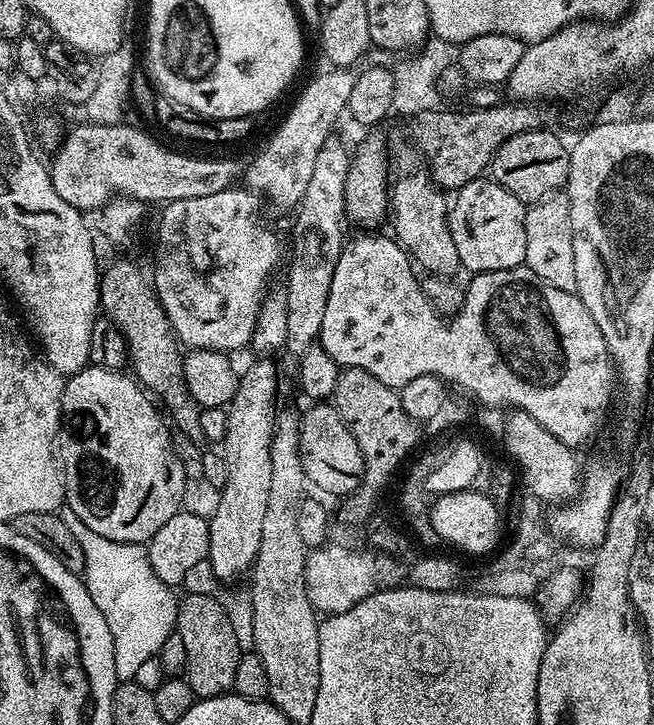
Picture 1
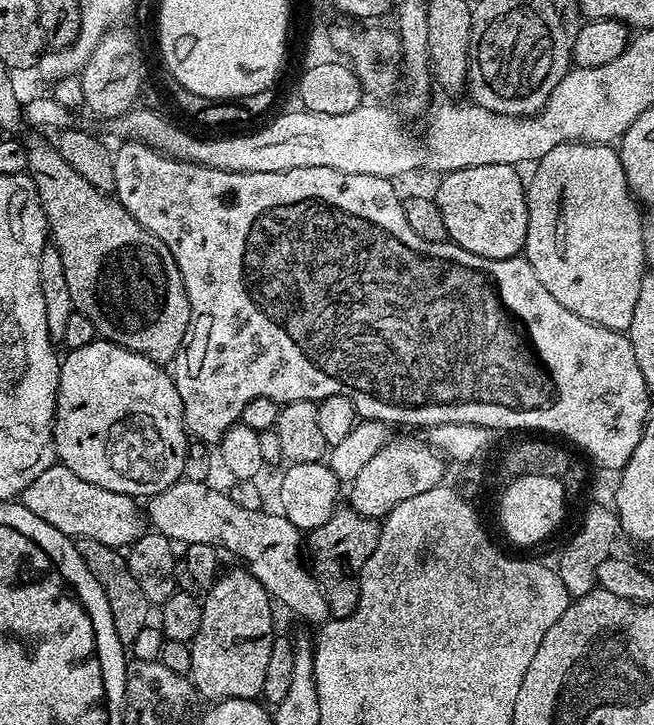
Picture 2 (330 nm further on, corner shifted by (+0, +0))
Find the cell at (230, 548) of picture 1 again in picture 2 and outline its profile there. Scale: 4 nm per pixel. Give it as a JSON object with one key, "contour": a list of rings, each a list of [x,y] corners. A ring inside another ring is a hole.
{"contour":[[[236,567],[240,568],[217,575],[212,587],[207,589],[205,596],[208,597],[202,600],[202,626],[198,626],[198,634],[190,641],[190,679],[197,692],[208,702],[230,698],[257,699],[263,693],[266,682],[266,665],[274,639],[274,601],[247,567]]]}

